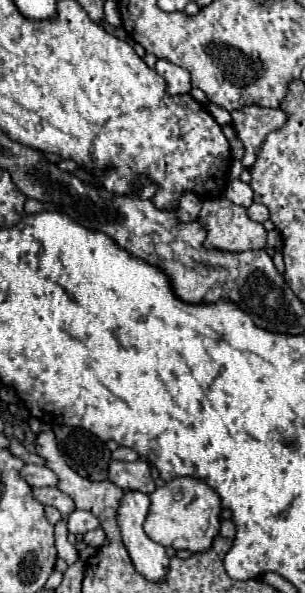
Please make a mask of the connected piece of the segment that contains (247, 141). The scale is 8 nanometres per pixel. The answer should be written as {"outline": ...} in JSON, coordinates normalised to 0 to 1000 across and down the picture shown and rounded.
{"outline":[[[816,179],[797,185],[757,189],[764,196],[764,216],[784,229],[784,236],[803,243],[803,263],[797,280],[823,283],[843,270],[843,256],[882,223],[902,223],[928,216],[941,206],[941,189],[921,182],[856,182],[856,179]]]}

